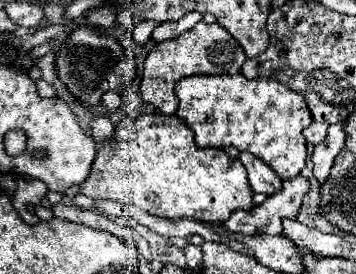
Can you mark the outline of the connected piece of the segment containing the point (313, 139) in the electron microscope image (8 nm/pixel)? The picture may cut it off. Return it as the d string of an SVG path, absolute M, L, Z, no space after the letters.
M313 122L309 128L305 128L303 130L303 136L305 136L307 144L309 146L315 146L315 144L323 142L325 136L327 136L327 128L329 128L327 122Z

